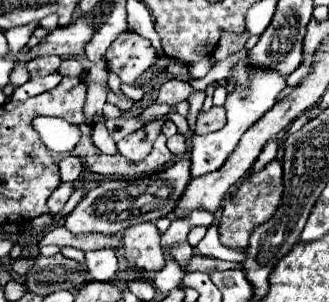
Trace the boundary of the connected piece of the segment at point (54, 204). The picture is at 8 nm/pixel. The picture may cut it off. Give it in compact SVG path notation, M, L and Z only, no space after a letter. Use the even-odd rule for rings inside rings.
M63 183L63 185L59 185L59 187L53 191L53 195L49 197L49 201L47 201L49 211L51 211L51 213L59 213L59 211L63 209L63 205L69 201L73 189L75 189L73 183Z

